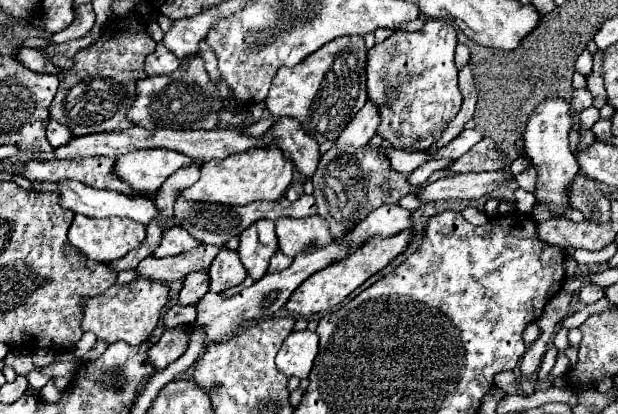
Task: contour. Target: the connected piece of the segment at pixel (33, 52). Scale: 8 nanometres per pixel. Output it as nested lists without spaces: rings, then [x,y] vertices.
[[[22,47],[16,55],[16,61],[22,63],[24,67],[28,67],[30,71],[50,71],[50,73],[56,73],[54,65],[44,59],[44,51],[38,51],[38,49],[28,49],[28,47]]]

